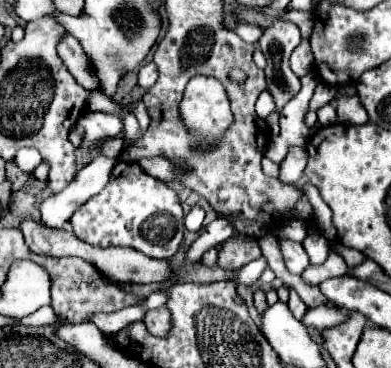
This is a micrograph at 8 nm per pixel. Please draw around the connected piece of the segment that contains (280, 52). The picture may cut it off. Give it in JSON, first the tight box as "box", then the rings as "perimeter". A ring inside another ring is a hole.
{"box":[259,22,301,124],"perimeter":[[[275,22],[271,28],[267,28],[259,40],[259,48],[267,58],[265,66],[265,78],[267,78],[267,90],[275,98],[275,110],[271,116],[265,118],[267,124],[279,122],[279,110],[289,102],[289,98],[299,92],[301,82],[293,74],[289,66],[291,52],[299,46],[301,32],[295,24],[289,22]]]}

